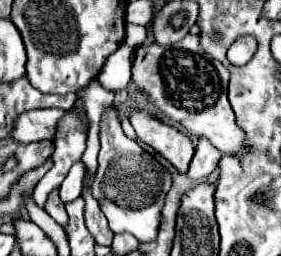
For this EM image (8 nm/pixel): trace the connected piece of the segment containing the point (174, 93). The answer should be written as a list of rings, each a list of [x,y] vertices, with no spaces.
[[[187,34],[181,42],[169,46],[149,44],[137,50],[133,62],[133,84],[147,94],[147,100],[167,118],[181,124],[191,136],[205,136],[223,154],[247,152],[243,130],[235,124],[235,114],[227,100],[229,68],[211,58],[201,46],[199,36]]]

